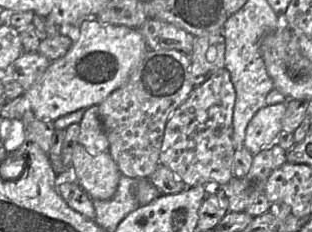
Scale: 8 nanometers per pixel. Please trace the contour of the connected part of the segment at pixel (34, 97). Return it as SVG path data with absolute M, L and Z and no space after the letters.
M96 18L82 20L68 36L73 44L66 55L52 61L23 94L31 102L33 113L39 120L53 122L74 111L98 106L127 81L148 50L137 28L104 24Z

